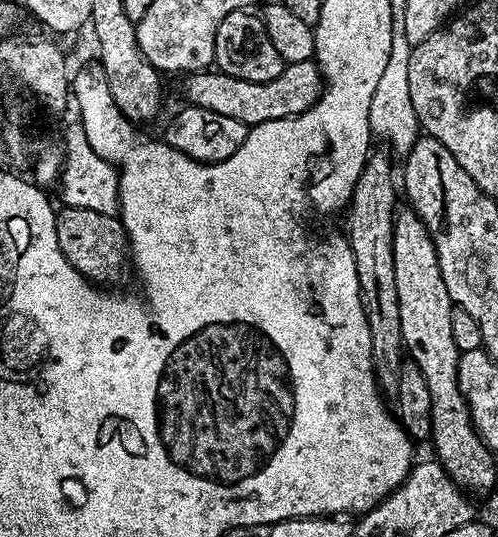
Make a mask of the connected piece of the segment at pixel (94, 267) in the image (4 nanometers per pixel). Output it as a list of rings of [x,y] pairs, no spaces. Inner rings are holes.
[[[64,205],[57,210],[56,236],[67,262],[95,284],[111,284],[109,282],[124,272],[125,266],[127,270],[131,255],[126,230],[118,215],[99,214],[93,209]]]

